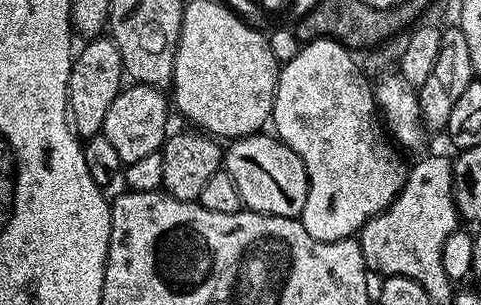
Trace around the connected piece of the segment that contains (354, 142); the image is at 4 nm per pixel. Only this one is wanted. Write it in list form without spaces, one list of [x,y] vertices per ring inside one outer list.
[[[320,38],[304,43],[295,60],[284,63],[277,75],[271,126],[274,126],[276,137],[303,160],[309,191],[299,221],[315,240],[324,242],[354,237],[370,218],[382,214],[395,196],[399,196],[407,173],[407,162],[401,159],[402,151],[391,141],[379,117],[374,87],[358,59],[353,58],[356,57],[346,46],[340,46],[330,38]]]

